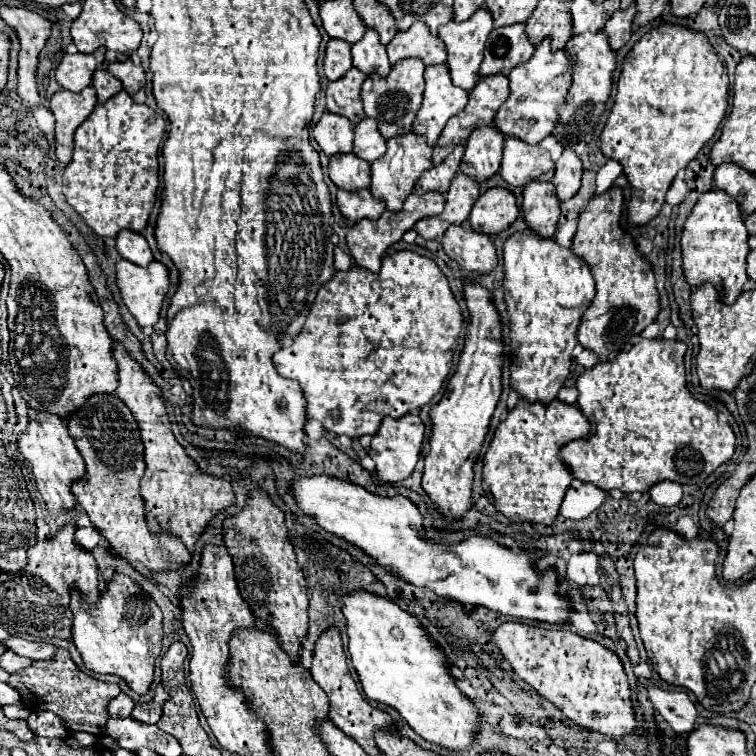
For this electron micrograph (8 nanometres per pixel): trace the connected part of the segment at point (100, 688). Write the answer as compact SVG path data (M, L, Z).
M60 649L52 659L34 661L30 667L14 671L6 683L20 693L22 703L28 709L48 709L56 713L70 731L86 731L94 737L104 735L104 723L110 719L106 705L120 693L116 683L104 683L82 673L70 659L70 653L64 649Z

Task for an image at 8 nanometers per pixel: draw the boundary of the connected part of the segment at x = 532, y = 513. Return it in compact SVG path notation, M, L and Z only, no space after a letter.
M554 399L548 405L518 401L494 433L494 439L484 455L482 489L488 501L506 515L512 523L552 525L558 509L572 483L572 473L560 461L558 451L574 439L590 433L590 423L576 405L566 405Z

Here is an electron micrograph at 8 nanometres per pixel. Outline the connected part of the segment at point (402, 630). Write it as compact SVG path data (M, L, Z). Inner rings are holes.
M350 589L342 597L340 605L346 617L350 659L360 677L366 697L396 709L402 715L402 719L414 729L414 733L418 733L422 739L448 749L460 749L460 751L468 749L474 741L474 729L478 727L478 721L480 721L476 707L456 687L452 667L448 665L446 655L430 637L426 637L426 633L420 629L418 619L402 611L394 601L368 593L364 589Z

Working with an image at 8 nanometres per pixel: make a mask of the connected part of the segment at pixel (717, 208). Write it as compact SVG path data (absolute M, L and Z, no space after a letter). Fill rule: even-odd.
M718 189L704 193L684 223L680 247L682 247L682 273L686 281L692 287L712 283L716 289L720 283L722 289L718 291L722 295L722 301L726 305L734 303L736 297L742 293L742 285L748 279L746 257L750 251L748 231L738 203L728 193Z

